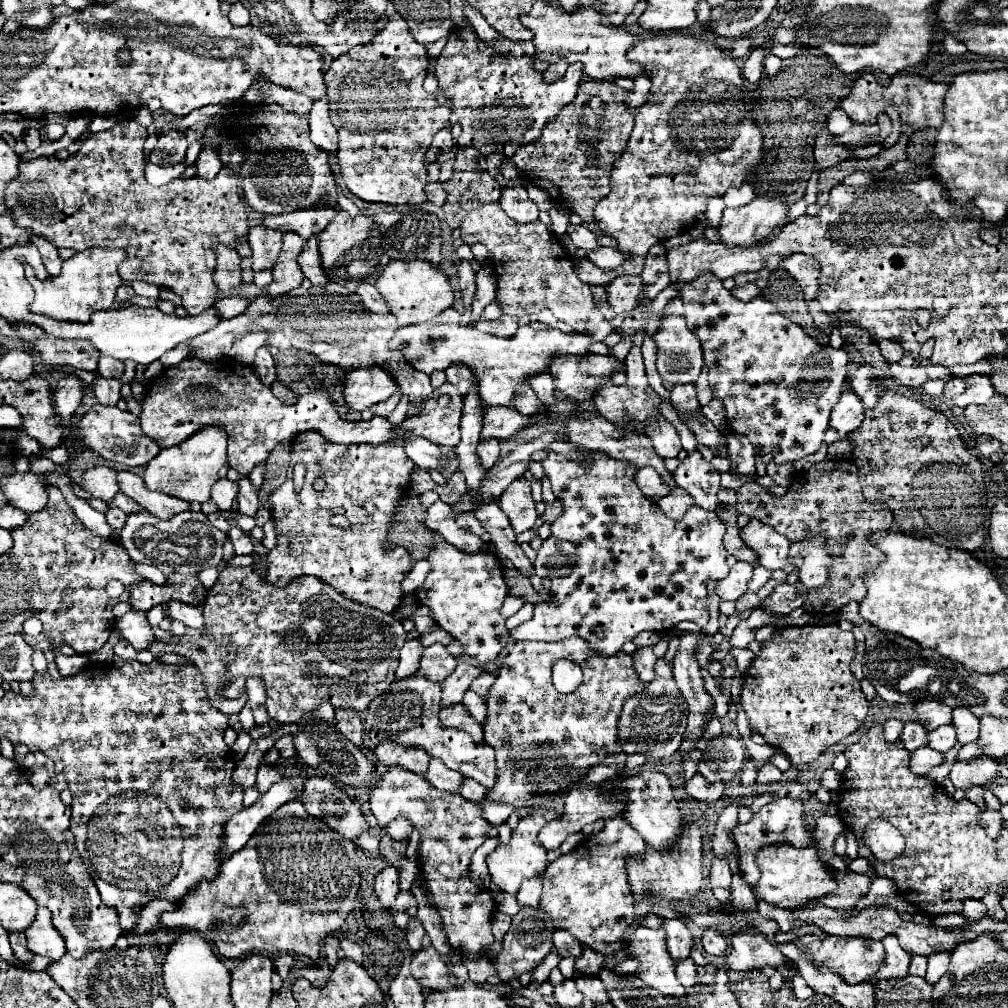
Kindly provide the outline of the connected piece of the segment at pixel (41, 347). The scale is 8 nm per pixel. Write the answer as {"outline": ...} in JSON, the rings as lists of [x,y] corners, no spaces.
{"outline":[[[44,336],[34,344],[34,348],[42,354],[42,360],[48,364],[68,364],[76,370],[96,372],[98,358],[96,348],[86,340],[62,340],[54,336]]]}

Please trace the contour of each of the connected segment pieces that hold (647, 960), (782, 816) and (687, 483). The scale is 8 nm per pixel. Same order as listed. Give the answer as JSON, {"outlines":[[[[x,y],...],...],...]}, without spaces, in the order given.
{"outlines":[[[[636,928],[634,932],[630,932],[626,936],[626,942],[630,942],[630,956],[640,960],[640,968],[638,968],[638,976],[652,988],[656,988],[658,992],[666,994],[666,996],[678,996],[684,998],[684,986],[678,982],[676,978],[676,964],[672,964],[672,956],[668,952],[666,946],[666,932],[662,928],[652,930],[652,928]]],[[[776,798],[770,804],[762,806],[752,816],[750,822],[736,826],[734,838],[738,846],[740,874],[754,892],[756,892],[756,880],[760,880],[760,870],[756,868],[756,848],[764,848],[764,844],[792,844],[796,848],[814,844],[814,834],[804,826],[804,804],[798,798]]],[[[696,450],[688,454],[680,466],[674,470],[674,480],[680,488],[684,488],[694,502],[704,510],[718,508],[718,490],[720,490],[720,474],[714,470],[710,462],[702,458]]]]}

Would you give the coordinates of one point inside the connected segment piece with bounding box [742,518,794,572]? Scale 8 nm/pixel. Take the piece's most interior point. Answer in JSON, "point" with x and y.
{"point":[772,548]}

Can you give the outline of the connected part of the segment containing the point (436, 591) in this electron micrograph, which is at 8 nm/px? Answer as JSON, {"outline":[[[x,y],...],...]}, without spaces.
{"outline":[[[442,536],[434,538],[434,550],[428,560],[432,564],[432,572],[424,586],[418,588],[416,598],[420,604],[430,606],[436,624],[452,634],[464,646],[464,652],[474,656],[478,664],[494,662],[508,640],[508,630],[500,616],[500,606],[508,596],[500,560],[490,552],[460,552]]]}

